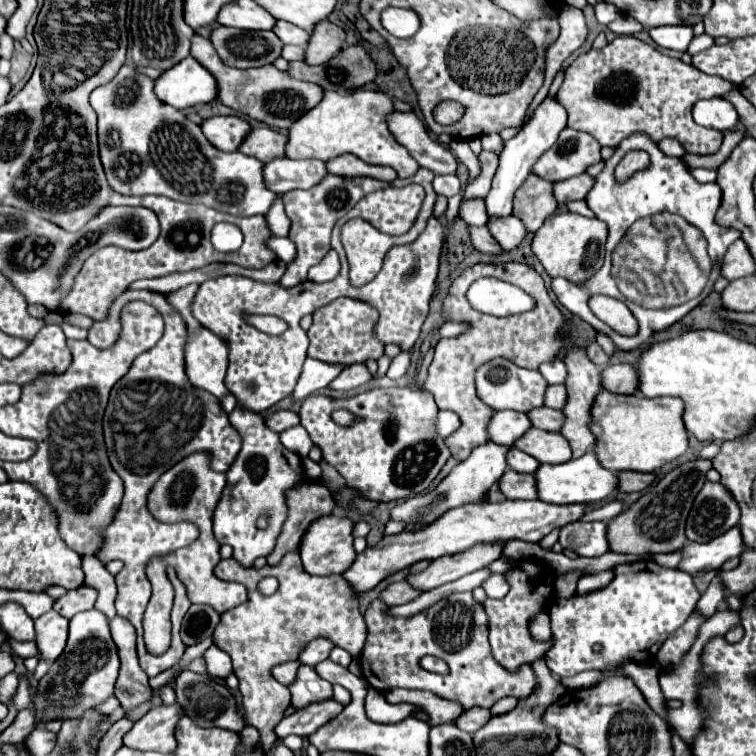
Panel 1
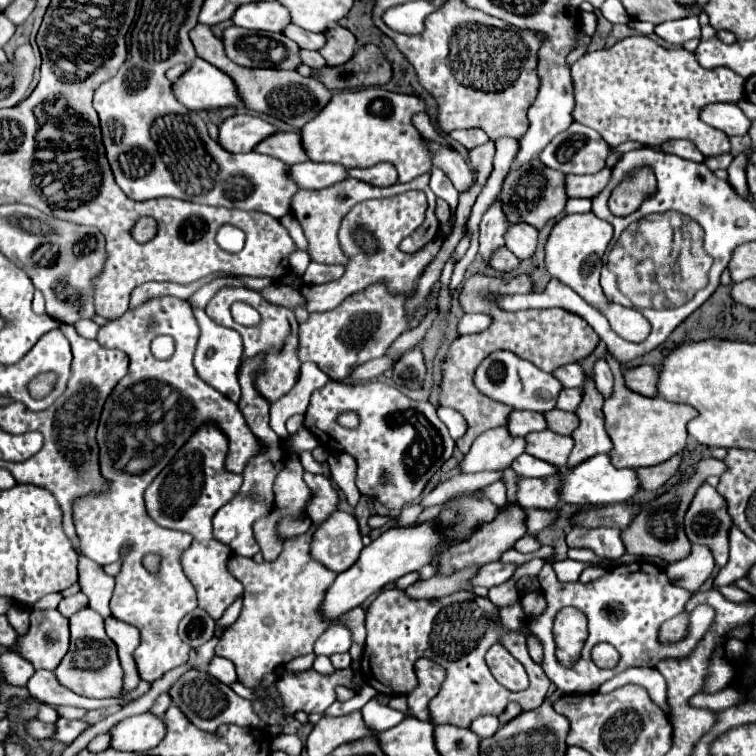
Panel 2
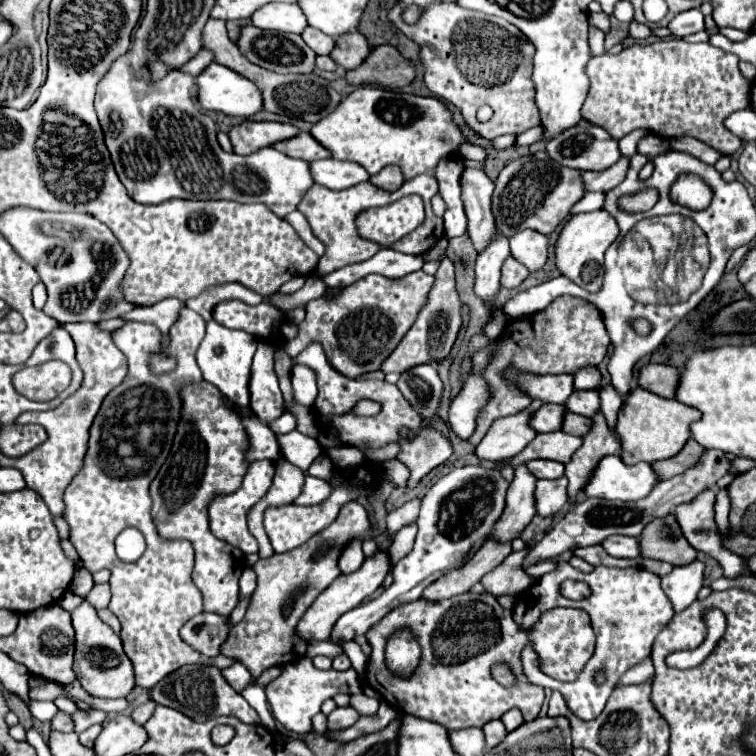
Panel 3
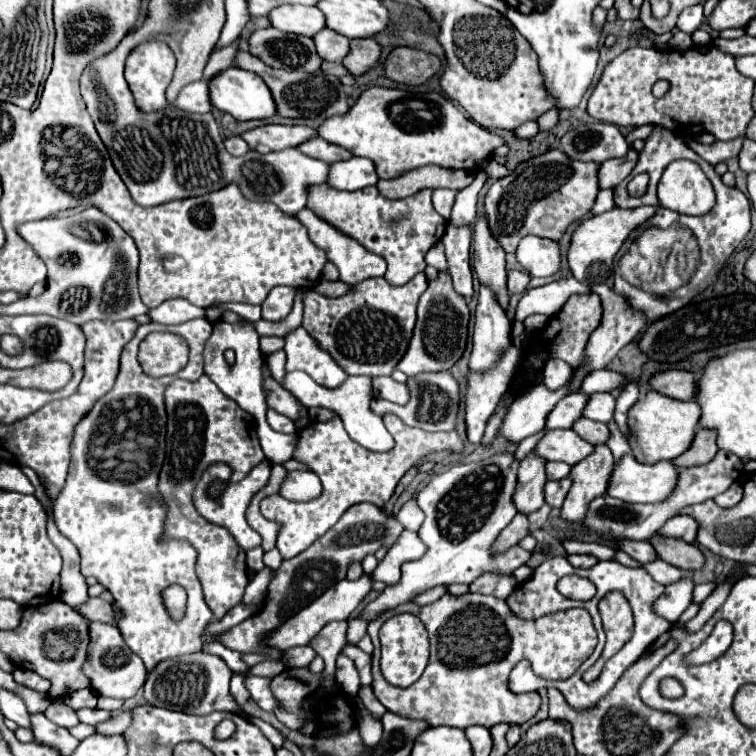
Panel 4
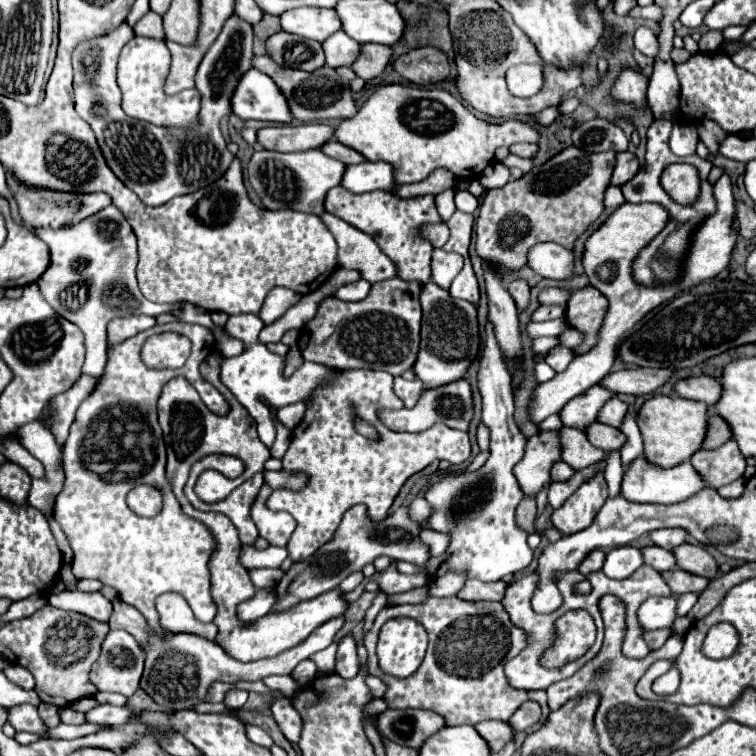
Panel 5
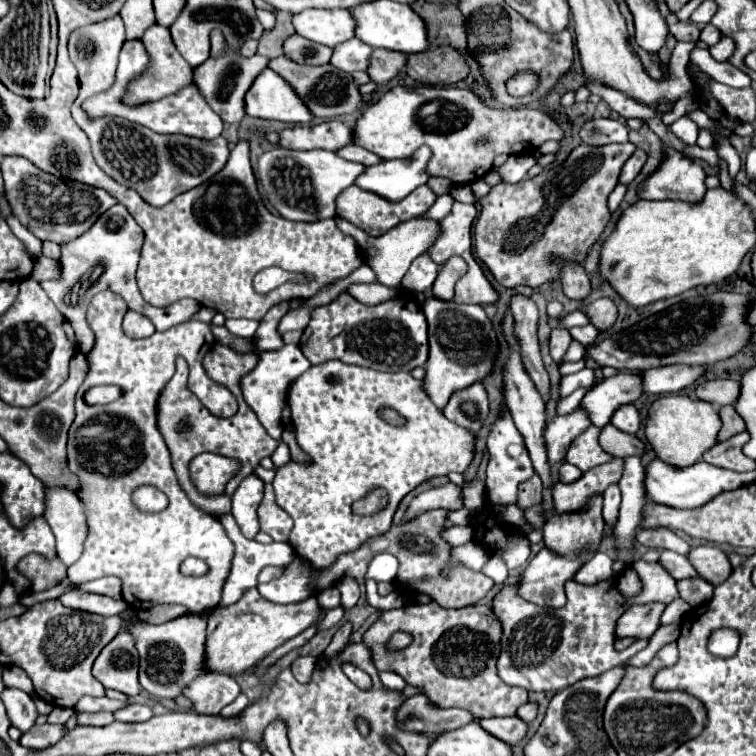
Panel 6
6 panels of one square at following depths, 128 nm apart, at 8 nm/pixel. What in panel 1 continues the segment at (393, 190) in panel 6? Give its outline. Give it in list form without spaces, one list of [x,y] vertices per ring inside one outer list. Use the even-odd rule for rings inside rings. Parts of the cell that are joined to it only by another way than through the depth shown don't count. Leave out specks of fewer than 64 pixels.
[[[276,158],[264,166],[264,182],[272,192],[284,194],[296,188],[308,190],[328,174],[322,160]]]

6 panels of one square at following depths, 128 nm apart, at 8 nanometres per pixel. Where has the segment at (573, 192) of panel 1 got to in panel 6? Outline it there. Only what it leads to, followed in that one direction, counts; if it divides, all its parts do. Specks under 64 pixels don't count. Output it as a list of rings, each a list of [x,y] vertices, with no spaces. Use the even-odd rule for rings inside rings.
[[[636,150],[624,164],[622,174],[620,174],[620,184],[630,184],[642,170],[642,166],[646,164],[646,152],[644,150]]]

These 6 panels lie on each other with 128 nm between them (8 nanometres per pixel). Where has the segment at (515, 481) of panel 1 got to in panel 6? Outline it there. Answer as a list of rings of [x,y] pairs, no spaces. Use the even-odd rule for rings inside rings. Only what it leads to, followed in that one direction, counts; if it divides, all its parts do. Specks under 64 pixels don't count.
[[[614,458],[608,464],[596,466],[590,472],[582,474],[582,478],[572,482],[572,484],[558,482],[554,486],[554,508],[556,508],[556,514],[584,510],[592,496],[598,496],[610,484],[620,482],[622,472],[624,472],[624,460],[622,458]]]

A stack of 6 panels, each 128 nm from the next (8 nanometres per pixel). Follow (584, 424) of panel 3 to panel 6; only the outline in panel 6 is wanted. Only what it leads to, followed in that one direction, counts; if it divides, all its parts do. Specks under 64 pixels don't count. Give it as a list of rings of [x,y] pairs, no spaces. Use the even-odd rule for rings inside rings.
[[[606,424],[602,428],[602,434],[600,434],[600,446],[612,454],[612,456],[618,456],[618,458],[624,458],[624,456],[644,456],[646,452],[646,446],[644,442],[640,442],[636,436],[632,434],[626,434],[626,432],[620,432],[616,426],[612,424]]]

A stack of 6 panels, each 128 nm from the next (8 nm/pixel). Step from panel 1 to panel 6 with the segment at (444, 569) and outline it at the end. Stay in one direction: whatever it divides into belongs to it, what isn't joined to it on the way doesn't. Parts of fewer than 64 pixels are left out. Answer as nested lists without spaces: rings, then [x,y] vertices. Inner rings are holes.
[[[576,408],[574,412],[566,414],[566,416],[556,416],[544,430],[544,438],[546,438],[546,448],[548,448],[548,460],[550,464],[564,460],[568,446],[572,444],[572,440],[576,436],[580,436],[580,432],[584,432],[586,428],[590,428],[590,416],[584,408]]]

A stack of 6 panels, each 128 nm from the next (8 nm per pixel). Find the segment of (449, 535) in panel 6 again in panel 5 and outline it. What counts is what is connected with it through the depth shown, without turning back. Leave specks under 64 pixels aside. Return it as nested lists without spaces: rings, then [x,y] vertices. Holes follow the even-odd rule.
[[[424,526],[424,530],[422,530],[422,540],[430,546],[430,552],[434,556],[442,556],[444,548],[448,546],[448,534],[444,534],[444,532],[432,532],[428,526]]]

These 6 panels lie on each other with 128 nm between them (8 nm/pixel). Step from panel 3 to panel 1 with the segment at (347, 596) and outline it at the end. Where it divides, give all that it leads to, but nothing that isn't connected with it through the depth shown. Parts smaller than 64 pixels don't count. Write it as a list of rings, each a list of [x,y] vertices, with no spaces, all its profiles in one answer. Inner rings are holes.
[[[506,500],[500,504],[482,502],[482,504],[468,504],[468,506],[452,508],[444,516],[440,516],[438,520],[434,520],[432,524],[420,530],[384,536],[378,544],[368,546],[364,552],[360,552],[354,564],[342,576],[344,580],[348,580],[348,586],[356,592],[356,596],[360,596],[362,592],[368,592],[374,586],[378,586],[384,578],[420,560],[436,560],[444,554],[456,554],[480,542],[514,540],[514,538],[520,538],[524,542],[540,542],[554,528],[576,522],[584,512],[586,512],[584,504],[558,506],[558,504],[548,504],[542,500]]]

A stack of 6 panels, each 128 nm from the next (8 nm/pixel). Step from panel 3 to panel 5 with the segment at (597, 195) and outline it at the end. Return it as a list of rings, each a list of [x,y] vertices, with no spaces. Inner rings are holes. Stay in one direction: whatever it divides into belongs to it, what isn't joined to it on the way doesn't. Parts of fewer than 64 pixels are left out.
[[[608,186],[606,198],[604,198],[606,208],[618,208],[618,206],[622,206],[624,202],[626,202],[626,200],[624,200],[624,196],[622,196],[620,186]]]

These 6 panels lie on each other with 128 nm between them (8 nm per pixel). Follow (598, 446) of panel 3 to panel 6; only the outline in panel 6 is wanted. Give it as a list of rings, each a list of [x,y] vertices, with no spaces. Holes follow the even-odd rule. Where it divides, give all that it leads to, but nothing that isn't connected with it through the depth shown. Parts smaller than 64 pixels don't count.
[[[594,496],[584,512],[552,516],[542,532],[544,546],[564,558],[588,562],[602,542],[602,498]]]

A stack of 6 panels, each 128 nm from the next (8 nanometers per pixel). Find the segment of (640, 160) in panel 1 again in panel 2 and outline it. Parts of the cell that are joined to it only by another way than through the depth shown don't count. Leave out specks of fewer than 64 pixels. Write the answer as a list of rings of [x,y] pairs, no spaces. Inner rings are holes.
[[[642,167],[622,181],[610,196],[610,212],[616,216],[628,216],[640,208],[644,196],[656,192],[657,181],[652,170]]]

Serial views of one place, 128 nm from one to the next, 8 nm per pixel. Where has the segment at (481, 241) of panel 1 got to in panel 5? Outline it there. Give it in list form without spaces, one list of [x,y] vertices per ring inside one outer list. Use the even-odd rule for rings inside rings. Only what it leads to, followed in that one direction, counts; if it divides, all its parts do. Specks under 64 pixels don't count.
[[[512,280],[508,284],[508,292],[514,298],[520,312],[528,308],[528,304],[530,304],[530,288],[528,288],[528,284],[524,280]]]

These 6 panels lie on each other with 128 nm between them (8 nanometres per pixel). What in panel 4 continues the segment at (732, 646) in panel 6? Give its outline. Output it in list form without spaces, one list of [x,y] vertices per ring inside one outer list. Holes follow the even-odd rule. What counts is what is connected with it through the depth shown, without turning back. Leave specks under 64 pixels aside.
[[[726,620],[716,622],[708,640],[688,654],[684,660],[690,665],[700,665],[704,664],[704,662],[716,660],[730,648],[732,636],[734,636],[732,624],[728,624]]]

